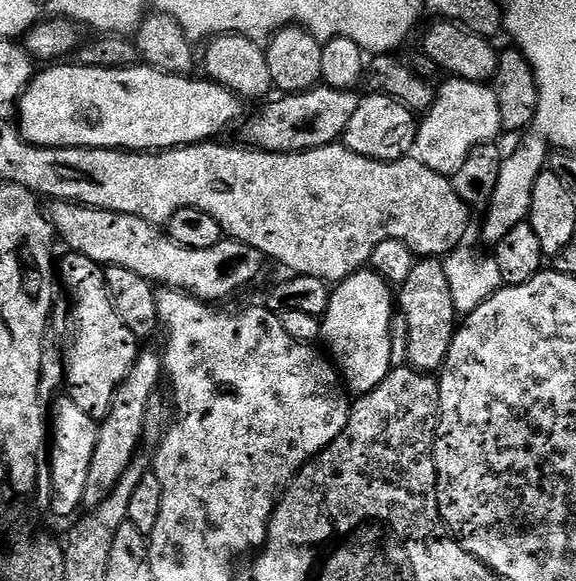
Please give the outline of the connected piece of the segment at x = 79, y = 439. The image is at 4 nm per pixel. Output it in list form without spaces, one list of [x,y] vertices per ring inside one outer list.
[[[63,395],[58,401],[59,406],[56,407],[55,413],[53,409],[55,446],[51,449],[51,464],[49,464],[52,492],[49,509],[59,517],[74,518],[83,505],[85,479],[89,479],[89,463],[93,463],[93,451],[97,451],[99,425],[92,417],[85,415],[85,411],[81,411],[81,407],[77,407],[77,403],[73,403],[71,397]]]

